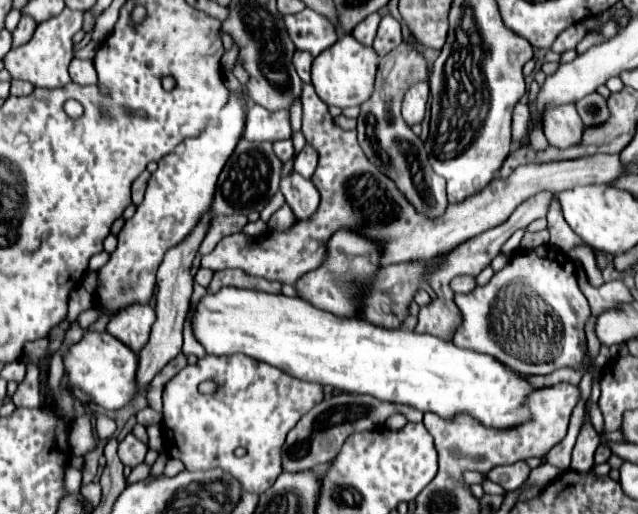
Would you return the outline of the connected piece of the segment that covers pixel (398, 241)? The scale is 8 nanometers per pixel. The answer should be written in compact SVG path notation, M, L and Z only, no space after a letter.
M304 85L302 89L302 131L306 135L306 143L316 147L320 159L318 167L312 175L312 183L320 191L320 205L312 219L296 221L288 231L266 231L260 237L234 233L222 239L216 249L202 257L202 267L220 271L220 269L242 269L248 275L264 277L270 281L278 281L282 285L294 285L304 273L322 265L326 255L326 241L330 235L342 227L358 231L370 239L376 239L384 245L382 265L430 259L452 247L488 231L490 227L502 225L524 199L534 197L540 191L558 193L576 185L592 185L592 183L610 183L618 179L622 173L622 163L618 155L590 155L582 159L570 159L562 163L526 163L518 167L506 179L492 179L478 195L464 199L462 203L454 203L448 207L444 217L428 219L414 211L414 207L406 201L406 197L398 191L398 187L386 179L374 167L362 149L358 147L356 131L342 131L332 123L330 113L326 111L326 103L322 103L312 85Z

